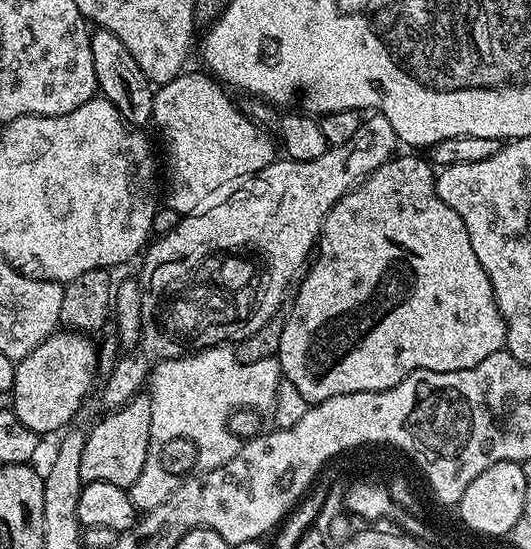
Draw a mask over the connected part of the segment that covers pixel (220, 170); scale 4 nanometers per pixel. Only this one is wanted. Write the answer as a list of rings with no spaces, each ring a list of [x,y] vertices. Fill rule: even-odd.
[[[191,70],[154,91],[153,124],[165,152],[163,162],[167,164],[169,180],[167,204],[179,216],[205,214],[225,199],[223,187],[254,176],[277,159],[274,137],[235,106],[226,93],[208,73]]]

